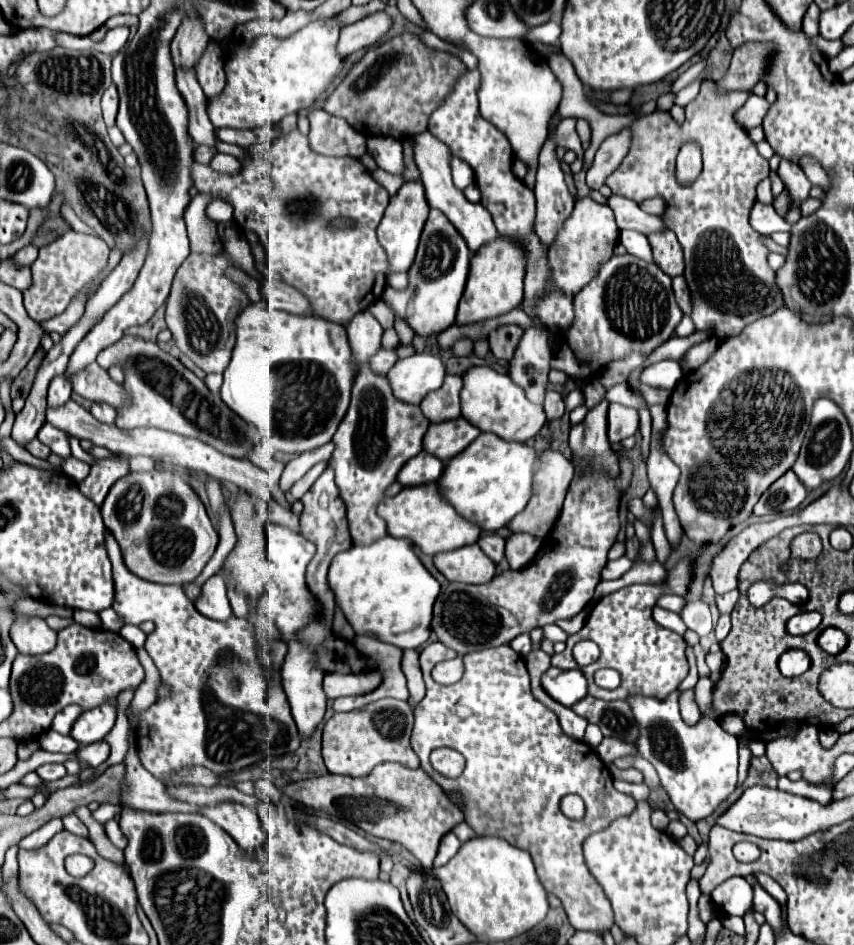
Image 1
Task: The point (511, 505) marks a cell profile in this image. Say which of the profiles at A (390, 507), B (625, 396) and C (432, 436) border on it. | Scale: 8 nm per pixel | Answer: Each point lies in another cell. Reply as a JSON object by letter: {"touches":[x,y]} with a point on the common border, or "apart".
{"A":{"touches":[455,509]},"B":"apart","C":{"touches":[463,449]}}

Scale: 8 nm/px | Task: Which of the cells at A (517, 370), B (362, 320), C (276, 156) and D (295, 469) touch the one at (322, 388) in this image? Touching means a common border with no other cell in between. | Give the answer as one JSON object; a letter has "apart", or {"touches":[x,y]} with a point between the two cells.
{"A":"apart","B":{"touches":[352,382]},"C":{"touches":[327,320]},"D":{"touches":[314,448]}}

